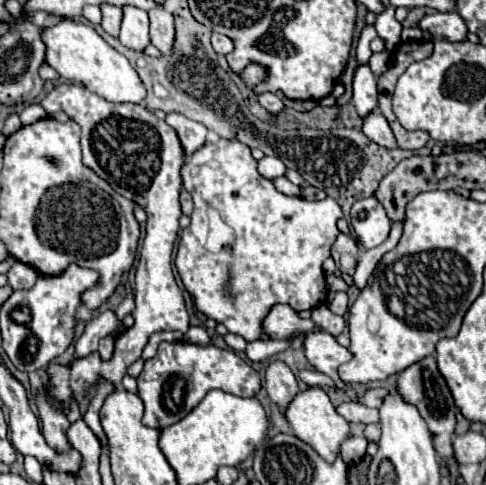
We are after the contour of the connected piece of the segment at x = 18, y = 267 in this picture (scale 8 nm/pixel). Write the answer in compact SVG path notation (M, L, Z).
M14 263L8 271L8 283L12 289L30 289L36 275L38 273L32 267L26 267L24 263Z

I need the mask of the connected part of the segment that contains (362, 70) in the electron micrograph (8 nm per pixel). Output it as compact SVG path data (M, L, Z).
M358 65L354 71L354 81L352 81L354 97L352 103L356 105L360 117L366 117L378 103L378 89L376 89L376 77L370 71L370 65Z

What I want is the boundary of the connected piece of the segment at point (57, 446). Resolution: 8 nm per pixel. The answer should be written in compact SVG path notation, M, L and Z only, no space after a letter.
M42 393L36 401L38 401L40 417L42 417L42 435L44 435L46 443L56 453L68 453L72 449L72 445L66 437L66 429L68 429L66 417L54 409L54 405L48 401L46 393Z

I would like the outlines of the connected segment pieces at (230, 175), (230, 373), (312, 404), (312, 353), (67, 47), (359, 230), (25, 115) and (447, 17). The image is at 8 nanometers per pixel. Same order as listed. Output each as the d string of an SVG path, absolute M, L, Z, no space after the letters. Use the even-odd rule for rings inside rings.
M230 139L206 143L186 157L182 179L196 205L190 227L182 229L176 269L200 313L216 319L230 333L254 341L262 335L260 321L270 305L286 303L300 311L326 301L322 263L330 257L330 247L340 233L336 221L342 217L342 209L332 197L306 201L276 191L274 183L256 171L250 147ZM210 199L222 203L220 217L234 231L234 241L218 253L206 249Z
M162 341L158 345L158 353L144 363L138 377L138 395L144 401L142 423L154 429L164 429L166 425L178 423L212 389L238 397L256 397L260 391L260 375L230 349L194 345L186 341Z
M308 387L304 391L300 391L288 405L286 409L286 421L292 427L292 433L302 439L304 443L308 443L322 459L326 461L334 461L334 457L340 453L340 445L342 441L350 435L350 427L346 423L344 417L340 417L330 401L330 397L326 395L324 389L320 387Z
M314 329L304 337L304 351L306 351L306 359L314 369L332 377L338 389L346 389L346 385L338 377L338 367L350 361L352 357L352 353L346 347L342 347L330 333Z
M60 19L42 31L42 41L46 45L46 63L66 81L78 81L92 93L114 103L140 103L146 97L146 89L128 59L110 47L92 25L76 19Z
M374 195L358 199L352 205L350 219L364 249L378 247L390 233L390 219L386 209Z
M33 104L27 106L20 114L22 127L24 127L24 125L29 125L30 123L34 123L34 121L42 119L46 116L47 113L40 104Z
M456 11L452 13L432 13L418 21L422 31L430 31L434 35L442 35L450 41L464 41L466 39L466 23L458 17Z

